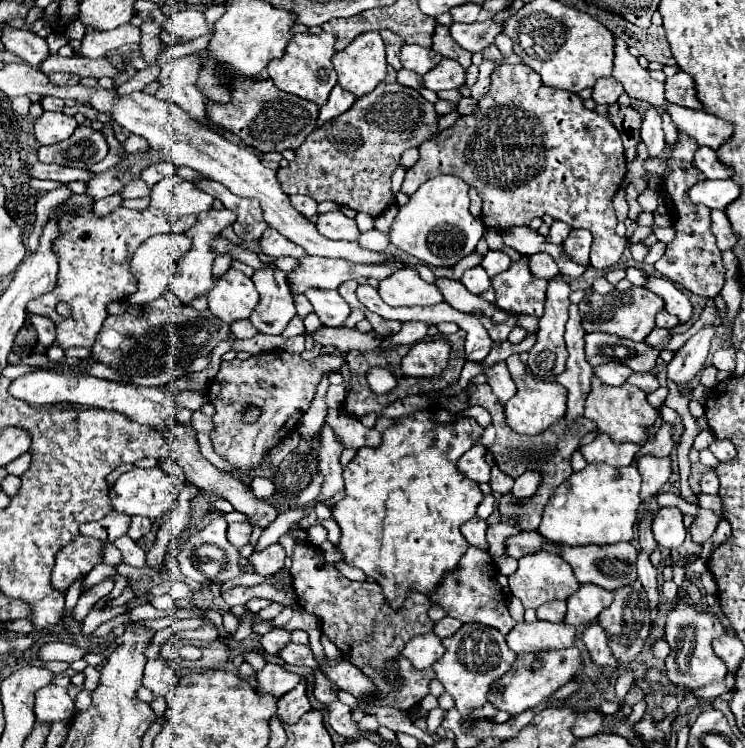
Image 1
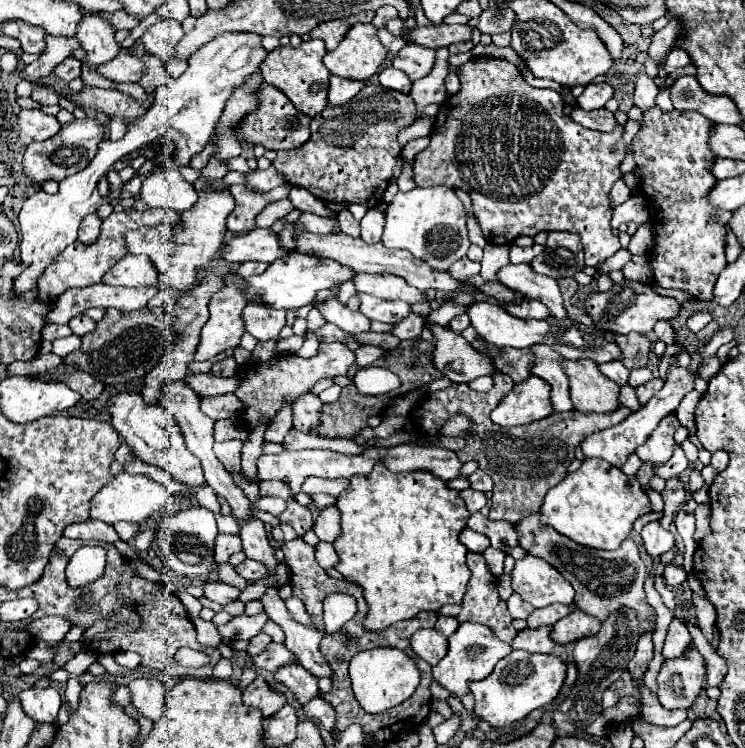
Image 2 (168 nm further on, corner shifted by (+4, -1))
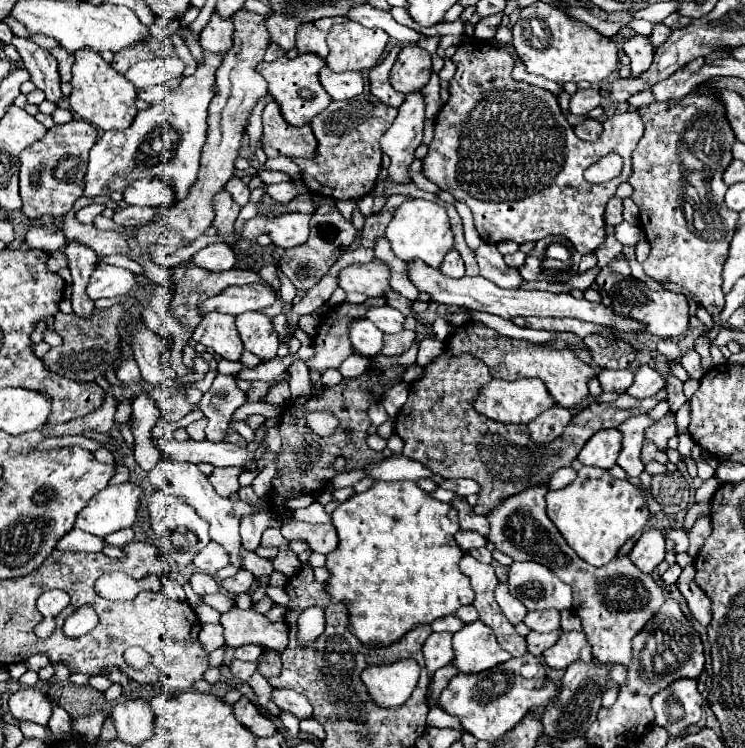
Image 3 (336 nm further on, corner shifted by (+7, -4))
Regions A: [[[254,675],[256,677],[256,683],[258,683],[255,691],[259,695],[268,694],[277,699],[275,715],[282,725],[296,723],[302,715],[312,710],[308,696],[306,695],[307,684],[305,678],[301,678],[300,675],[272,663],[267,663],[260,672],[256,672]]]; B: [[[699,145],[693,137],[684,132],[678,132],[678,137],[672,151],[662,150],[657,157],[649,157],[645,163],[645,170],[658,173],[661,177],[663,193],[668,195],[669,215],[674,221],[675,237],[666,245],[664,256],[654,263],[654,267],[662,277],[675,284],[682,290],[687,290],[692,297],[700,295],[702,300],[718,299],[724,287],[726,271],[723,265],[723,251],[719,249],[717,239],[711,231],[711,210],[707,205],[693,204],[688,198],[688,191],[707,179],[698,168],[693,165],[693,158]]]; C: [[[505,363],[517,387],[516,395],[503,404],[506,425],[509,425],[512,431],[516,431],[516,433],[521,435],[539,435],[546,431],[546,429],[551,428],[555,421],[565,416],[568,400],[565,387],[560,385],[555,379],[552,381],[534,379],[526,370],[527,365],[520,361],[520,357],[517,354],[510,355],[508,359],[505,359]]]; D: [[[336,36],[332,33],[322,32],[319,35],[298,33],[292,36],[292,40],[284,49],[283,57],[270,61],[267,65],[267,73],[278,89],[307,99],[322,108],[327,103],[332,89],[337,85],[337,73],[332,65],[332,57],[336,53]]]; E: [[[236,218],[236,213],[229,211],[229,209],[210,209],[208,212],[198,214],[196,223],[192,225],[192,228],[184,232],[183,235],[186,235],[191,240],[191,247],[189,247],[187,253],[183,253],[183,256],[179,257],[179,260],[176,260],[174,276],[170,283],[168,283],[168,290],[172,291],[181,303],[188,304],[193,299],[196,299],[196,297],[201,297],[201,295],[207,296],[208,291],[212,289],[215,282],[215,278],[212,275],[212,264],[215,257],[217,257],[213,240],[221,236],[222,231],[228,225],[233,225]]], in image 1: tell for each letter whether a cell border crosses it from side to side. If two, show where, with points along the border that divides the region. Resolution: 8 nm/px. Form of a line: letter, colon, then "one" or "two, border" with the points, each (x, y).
A: two, border (301, 678), (289, 690), (277, 700)
B: one
C: one
D: one
E: one

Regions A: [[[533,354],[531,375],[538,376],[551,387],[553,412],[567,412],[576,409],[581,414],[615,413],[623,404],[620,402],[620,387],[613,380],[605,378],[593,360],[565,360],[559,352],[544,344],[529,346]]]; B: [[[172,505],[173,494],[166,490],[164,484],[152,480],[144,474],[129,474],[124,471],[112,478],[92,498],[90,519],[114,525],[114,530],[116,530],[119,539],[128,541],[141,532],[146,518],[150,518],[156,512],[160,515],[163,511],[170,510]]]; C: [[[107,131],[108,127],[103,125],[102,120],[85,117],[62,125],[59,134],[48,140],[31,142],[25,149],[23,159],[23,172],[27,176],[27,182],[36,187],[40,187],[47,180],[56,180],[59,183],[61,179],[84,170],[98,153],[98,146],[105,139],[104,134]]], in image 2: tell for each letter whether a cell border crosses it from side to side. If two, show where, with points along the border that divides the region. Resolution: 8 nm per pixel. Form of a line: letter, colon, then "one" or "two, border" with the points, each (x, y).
A: two, border (564, 359), (562, 366), (568, 380), (569, 398), (573, 408)
B: two, border (113, 524), (124, 520), (137, 522), (141, 525)
C: one

